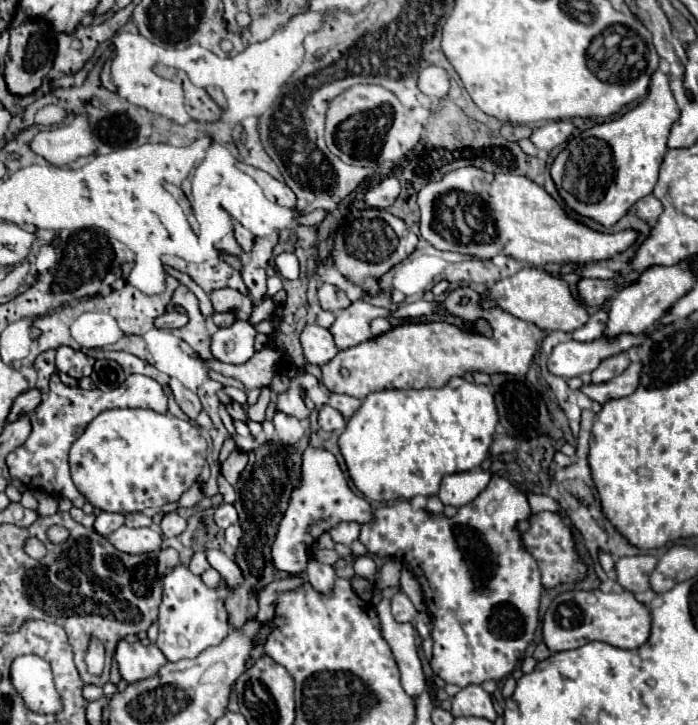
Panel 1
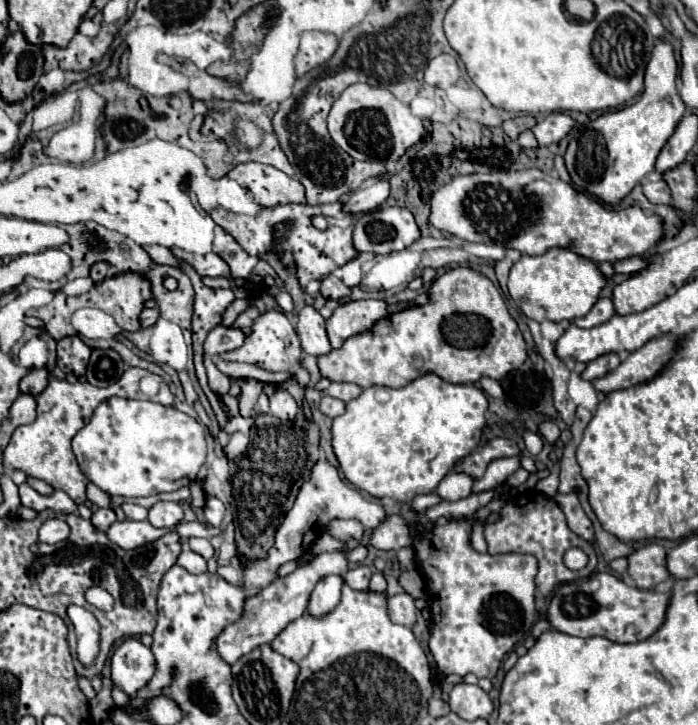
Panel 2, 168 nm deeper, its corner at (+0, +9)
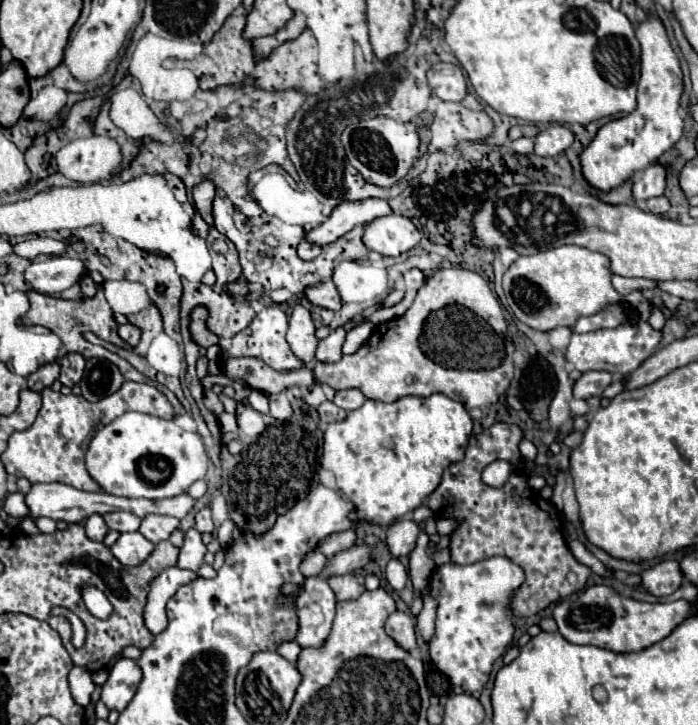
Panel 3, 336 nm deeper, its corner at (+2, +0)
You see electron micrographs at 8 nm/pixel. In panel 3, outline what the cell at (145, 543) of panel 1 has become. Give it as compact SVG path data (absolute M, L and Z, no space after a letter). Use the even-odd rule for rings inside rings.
M138 531L122 533L118 537L118 541L110 547L112 555L126 567L140 565L152 553L152 549L154 549L154 545Z

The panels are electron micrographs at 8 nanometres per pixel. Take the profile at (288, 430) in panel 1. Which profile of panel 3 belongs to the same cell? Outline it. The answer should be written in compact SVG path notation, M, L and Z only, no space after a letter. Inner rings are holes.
M286 393L270 395L270 415L274 419L280 419L280 421L286 421L286 419L292 417L292 407L290 407Z

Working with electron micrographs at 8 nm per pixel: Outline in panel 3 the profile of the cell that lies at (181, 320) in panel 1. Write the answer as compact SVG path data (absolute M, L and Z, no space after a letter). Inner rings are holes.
M126 323L126 325L120 325L118 335L120 335L126 343L130 343L132 347L136 347L136 343L140 341L142 331L140 331L140 327L136 327L136 325L132 325L132 323Z

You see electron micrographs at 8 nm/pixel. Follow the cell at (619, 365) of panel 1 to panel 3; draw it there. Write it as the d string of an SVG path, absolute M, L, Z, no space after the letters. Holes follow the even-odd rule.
M586 371L574 383L574 397L576 399L590 399L602 395L602 391L612 383L612 373L608 371Z

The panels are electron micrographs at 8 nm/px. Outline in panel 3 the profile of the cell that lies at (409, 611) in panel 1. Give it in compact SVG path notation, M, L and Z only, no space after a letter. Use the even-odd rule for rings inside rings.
M394 611L386 621L386 633L406 651L416 649L416 635L414 635L414 617L404 611Z

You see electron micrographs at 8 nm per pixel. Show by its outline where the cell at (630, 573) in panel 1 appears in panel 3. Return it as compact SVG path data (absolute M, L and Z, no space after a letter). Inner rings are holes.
M664 559L654 567L644 569L640 577L642 577L642 587L656 597L674 593L682 583L678 561L672 561L672 559Z

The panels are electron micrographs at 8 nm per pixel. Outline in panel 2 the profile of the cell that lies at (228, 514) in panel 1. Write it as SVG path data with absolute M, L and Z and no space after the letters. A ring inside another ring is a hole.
M206 498L206 506L204 506L204 518L210 526L220 526L222 518L224 518L224 504L218 498Z

